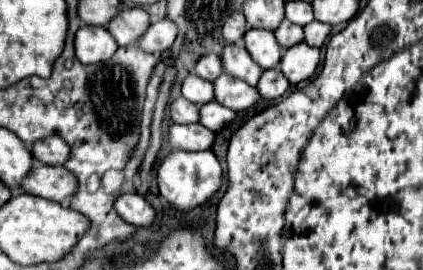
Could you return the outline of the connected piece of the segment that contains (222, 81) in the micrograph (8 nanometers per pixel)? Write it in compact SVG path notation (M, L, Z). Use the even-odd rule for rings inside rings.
M227 73L219 75L213 81L213 93L215 93L217 103L227 105L233 111L245 111L259 101L259 93L255 87L251 87L245 81L239 81Z

